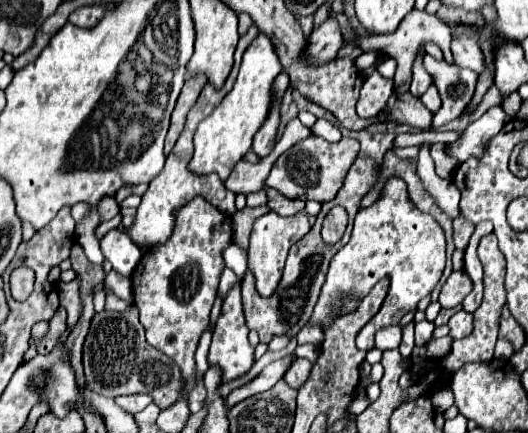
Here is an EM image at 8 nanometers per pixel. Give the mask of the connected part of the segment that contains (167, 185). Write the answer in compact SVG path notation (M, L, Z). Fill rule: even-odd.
M252 25L252 27L248 29L248 33L240 37L240 43L238 43L238 49L236 49L236 55L234 55L236 63L234 63L234 67L232 67L232 73L230 73L228 79L224 81L222 89L216 89L212 83L208 83L208 85L202 89L202 93L200 93L196 105L190 109L180 139L176 141L172 153L166 157L164 169L152 179L152 183L150 183L148 191L144 193L142 203L140 203L140 207L138 207L134 225L132 225L132 229L128 229L128 235L132 237L132 241L134 241L136 245L156 247L156 245L164 243L164 241L170 237L172 229L174 229L174 211L180 209L182 205L186 205L188 201L192 201L192 199L198 197L198 195L204 197L208 203L212 203L212 205L214 205L216 209L220 209L222 213L228 213L228 215L234 215L234 213L236 213L234 193L230 193L230 191L224 187L224 183L220 181L220 177L218 177L216 173L212 173L212 175L196 175L196 173L192 173L192 171L188 169L188 163L190 163L192 153L194 153L194 149L192 149L192 137L194 137L196 125L200 123L200 119L208 117L208 115L218 107L218 103L224 99L224 95L232 89L232 85L234 85L234 81L236 81L236 75L238 75L238 67L240 67L242 53L246 51L246 47L250 45L250 41L252 41L256 35L258 35L258 29Z

